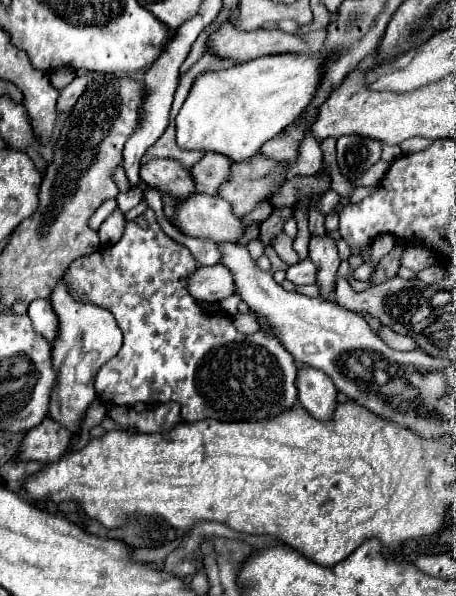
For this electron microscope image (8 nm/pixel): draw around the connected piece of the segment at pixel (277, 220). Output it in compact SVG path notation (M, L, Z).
M275 208L273 214L259 226L259 228L261 228L261 242L263 242L265 246L269 246L271 240L283 230L285 220L291 218L291 216L293 216L291 208Z

